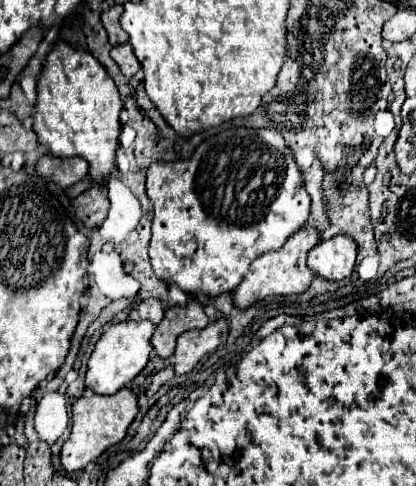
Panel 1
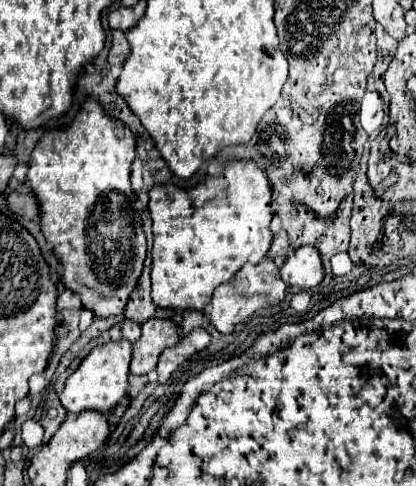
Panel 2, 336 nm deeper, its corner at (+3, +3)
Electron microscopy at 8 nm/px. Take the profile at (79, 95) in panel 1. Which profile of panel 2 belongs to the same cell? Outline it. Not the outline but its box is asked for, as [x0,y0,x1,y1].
[27,99,147,317]

